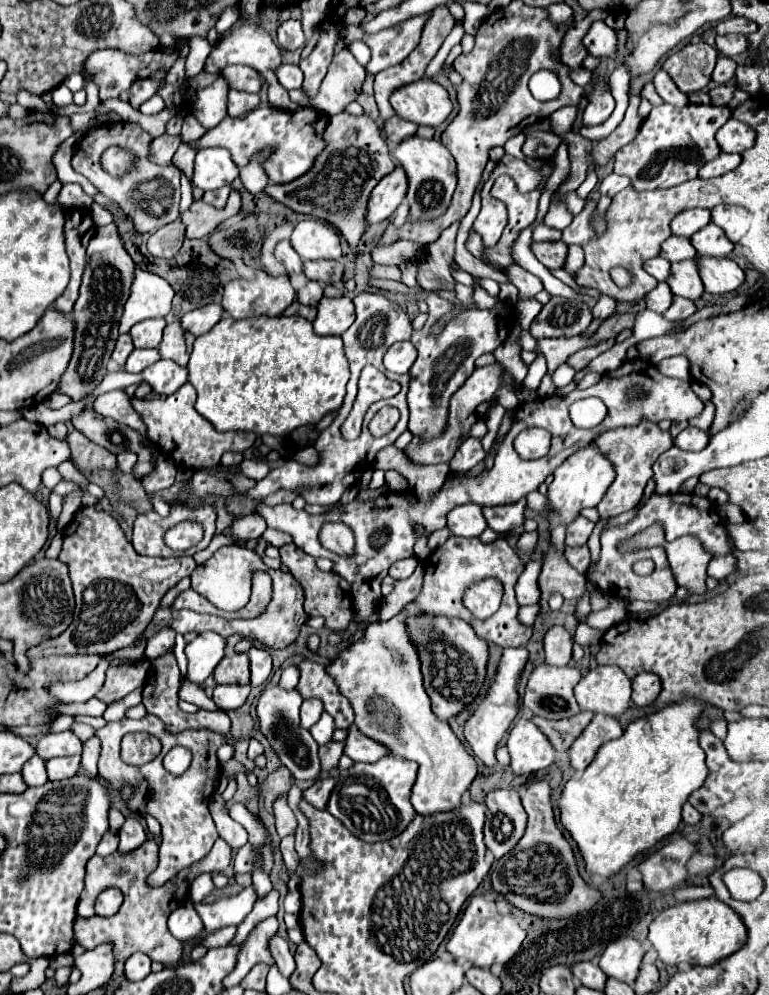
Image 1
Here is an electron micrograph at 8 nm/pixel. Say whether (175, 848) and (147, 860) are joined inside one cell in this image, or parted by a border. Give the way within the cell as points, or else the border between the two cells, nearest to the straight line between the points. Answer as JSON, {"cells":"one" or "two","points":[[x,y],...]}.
{"cells":"two","points":[[159,846],[157,868],[146,880],[147,885],[152,888],[165,886],[182,870],[187,870],[191,865],[204,859],[211,852],[215,843]]}

